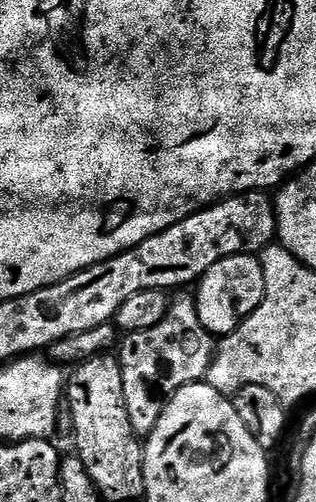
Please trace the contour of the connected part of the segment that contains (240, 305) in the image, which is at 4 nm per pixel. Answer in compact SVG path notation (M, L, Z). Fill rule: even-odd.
M235 254L211 266L197 281L194 290L198 320L215 338L221 338L241 325L265 295L265 276L259 259L251 254Z

